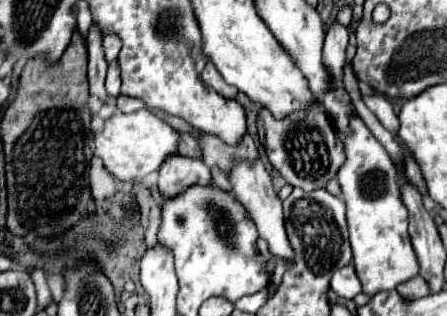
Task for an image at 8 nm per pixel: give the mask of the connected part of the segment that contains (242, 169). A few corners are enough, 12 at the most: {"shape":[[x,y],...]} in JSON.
{"shape":[[238,162],[236,198],[268,242],[270,264],[294,264],[282,200],[264,164]]}

